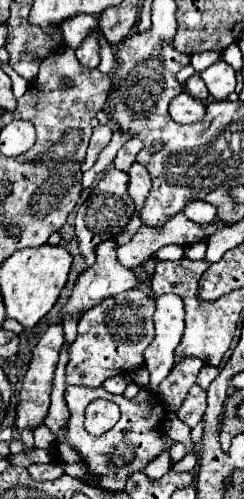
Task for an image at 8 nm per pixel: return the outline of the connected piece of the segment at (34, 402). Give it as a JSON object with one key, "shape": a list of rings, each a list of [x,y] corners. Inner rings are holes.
{"shape":[[[52,323],[48,327],[48,331],[40,337],[38,345],[34,347],[32,351],[32,359],[30,359],[30,365],[28,365],[28,371],[24,375],[24,381],[22,381],[22,391],[20,391],[20,405],[18,405],[18,419],[16,419],[16,433],[24,431],[24,429],[30,429],[34,431],[36,427],[42,425],[46,413],[48,413],[48,407],[50,407],[50,389],[52,389],[52,379],[54,379],[54,369],[56,369],[56,363],[58,363],[58,353],[60,353],[60,347],[64,345],[64,329],[62,329],[62,323]]]}

